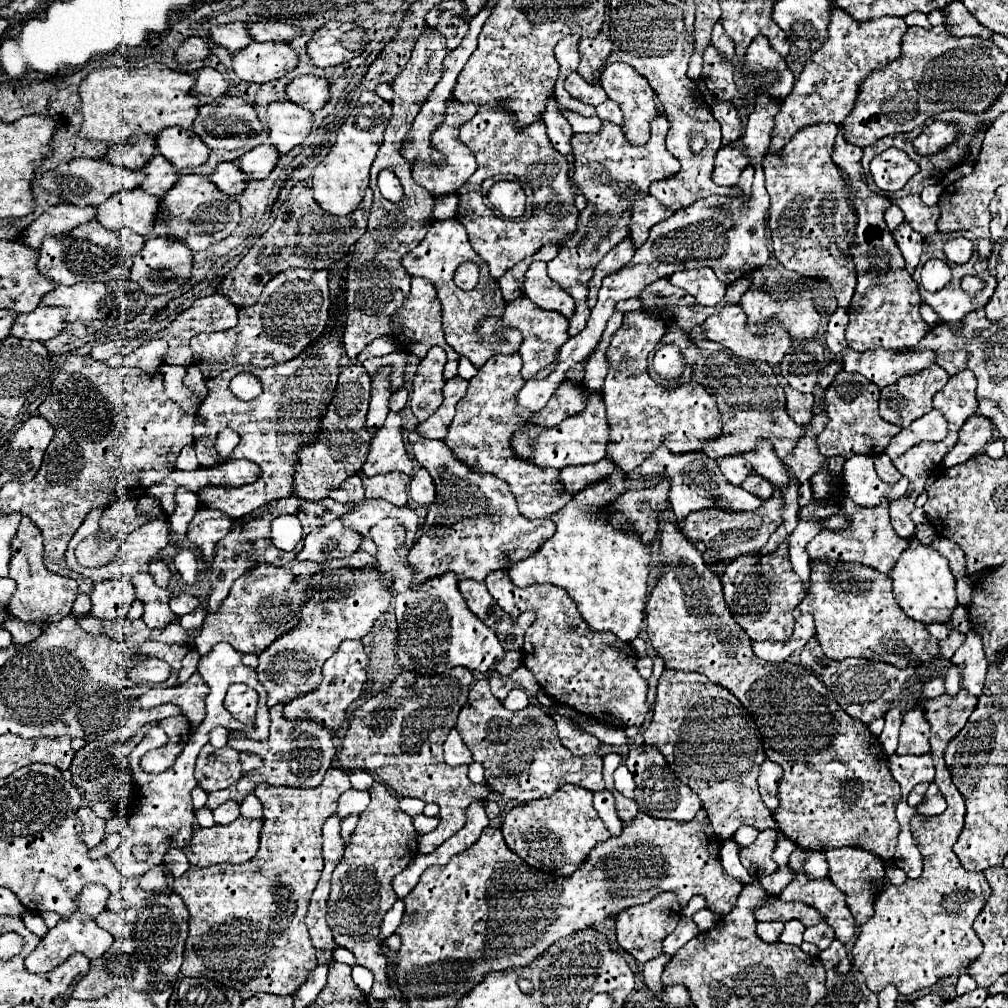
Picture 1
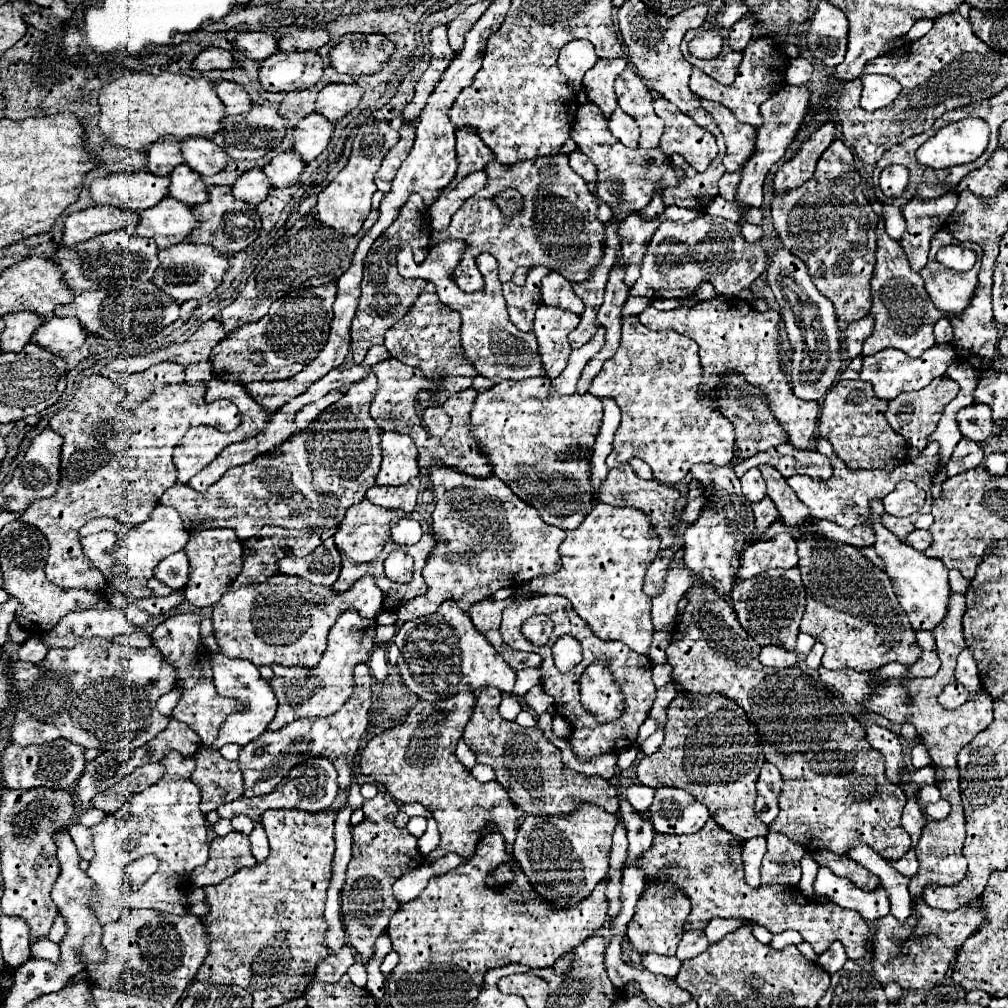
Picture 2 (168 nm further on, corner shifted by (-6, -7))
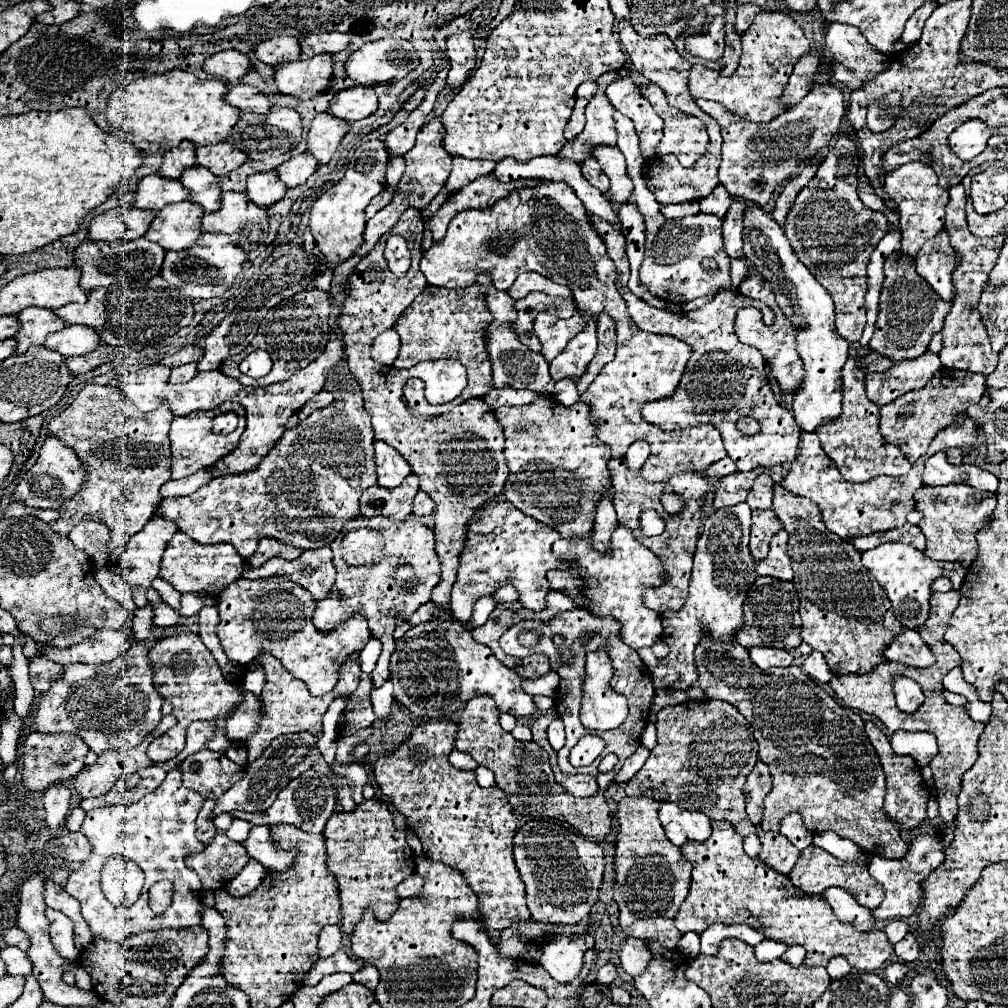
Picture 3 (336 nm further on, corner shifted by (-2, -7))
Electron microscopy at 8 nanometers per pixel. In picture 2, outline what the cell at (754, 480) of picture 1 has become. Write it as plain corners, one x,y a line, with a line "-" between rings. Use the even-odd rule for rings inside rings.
764,497
760,503
752,503
752,511
756,517
756,529
758,533
764,533
772,521
778,519
776,505
772,503
770,497

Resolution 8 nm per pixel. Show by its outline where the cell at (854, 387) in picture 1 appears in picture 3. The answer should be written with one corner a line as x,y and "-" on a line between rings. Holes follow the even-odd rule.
850,355
848,363
844,365
844,387
842,387
842,415
824,425
818,427
818,439
820,439
820,447
824,449
824,453
836,463
836,467
840,469
844,479
850,481
870,481
878,475
888,475
888,477
900,477
906,475
910,471
910,463
908,459
902,455
900,447
888,441
884,441
884,437
878,431
878,415
880,415
880,407
874,405
864,391
864,365
860,361
860,357

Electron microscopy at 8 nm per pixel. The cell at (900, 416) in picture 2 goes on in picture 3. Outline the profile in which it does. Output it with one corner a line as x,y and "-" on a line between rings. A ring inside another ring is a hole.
966,373
964,377
942,377
942,385
928,383
920,391
906,393
880,409
880,433
888,443
902,447
904,457
916,463
928,451
930,441
954,423
958,415
964,415
972,403
978,403
986,391
986,377
976,373

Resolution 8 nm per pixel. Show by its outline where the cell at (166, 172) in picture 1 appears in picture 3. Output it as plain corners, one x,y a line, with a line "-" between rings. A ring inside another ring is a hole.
192,167
186,169
180,177
180,183
190,189
190,201
202,205
208,213
220,209
220,179
212,175
206,167

